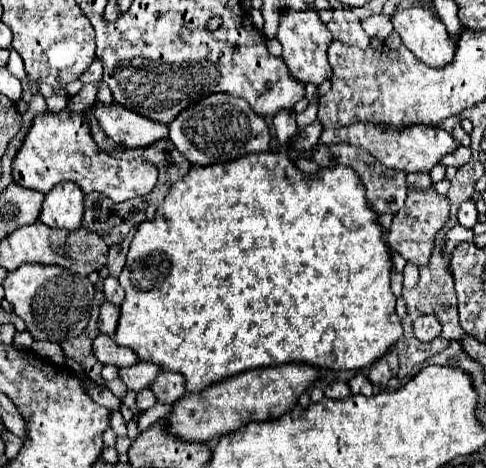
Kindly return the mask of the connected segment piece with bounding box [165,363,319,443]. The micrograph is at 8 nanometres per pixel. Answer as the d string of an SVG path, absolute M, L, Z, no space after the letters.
M289 363L281 367L261 367L239 373L215 385L209 385L199 393L185 393L179 399L179 403L173 403L171 415L165 419L165 429L167 433L173 431L173 437L179 439L191 443L207 443L215 437L223 437L231 431L237 431L241 429L241 425L247 425L251 421L271 421L275 417L285 415L297 403L299 395L313 385L317 373L319 371L315 367L299 363Z

